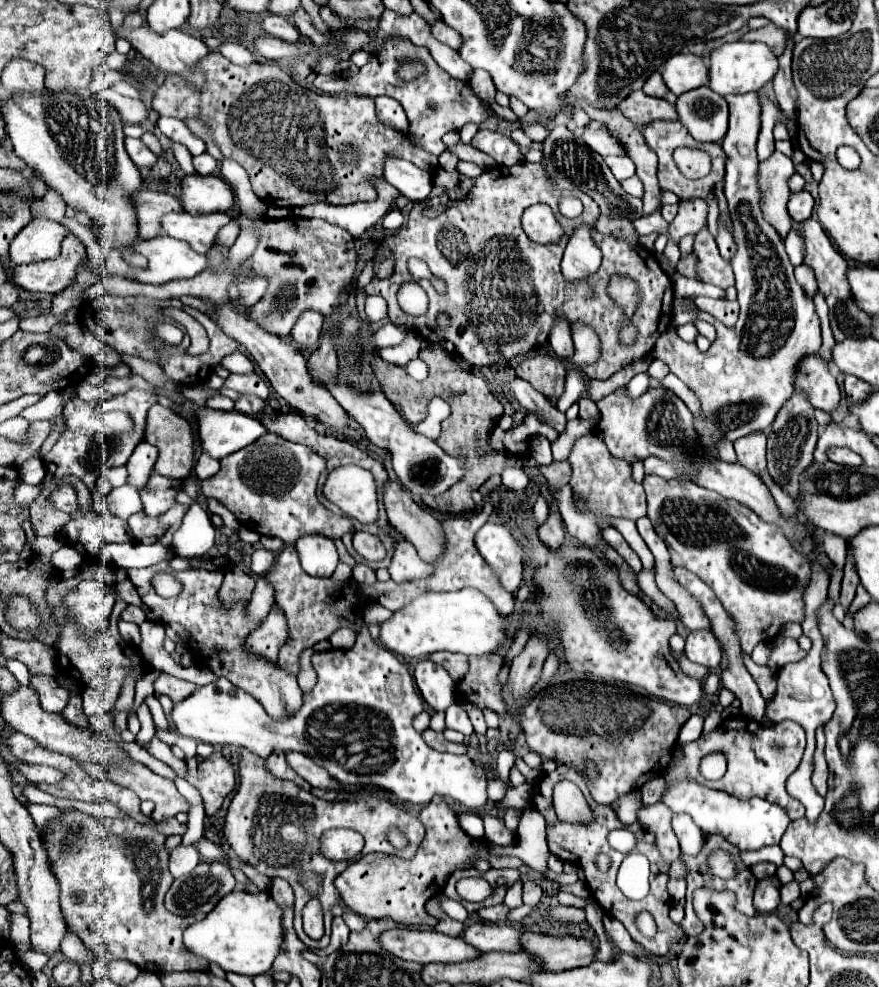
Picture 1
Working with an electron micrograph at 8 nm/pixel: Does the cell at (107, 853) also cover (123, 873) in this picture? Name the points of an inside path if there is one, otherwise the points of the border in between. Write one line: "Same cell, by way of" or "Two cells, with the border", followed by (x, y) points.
Same cell, by way of (120, 860)

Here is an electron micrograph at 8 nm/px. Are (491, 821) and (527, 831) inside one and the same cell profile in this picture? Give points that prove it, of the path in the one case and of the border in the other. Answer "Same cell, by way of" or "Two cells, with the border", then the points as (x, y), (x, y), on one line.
Two cells, with the border (488, 842), (494, 843), (495, 845), (513, 847), (518, 843), (518, 837), (516, 836), (515, 831)

